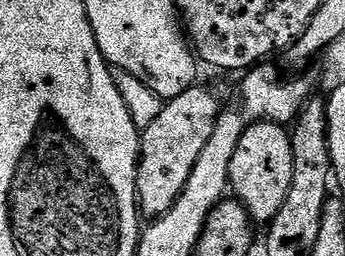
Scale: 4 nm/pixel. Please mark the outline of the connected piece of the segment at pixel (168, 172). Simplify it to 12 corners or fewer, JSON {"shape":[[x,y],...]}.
{"shape":[[197,84],[140,131],[136,204],[166,216],[222,103]]}

